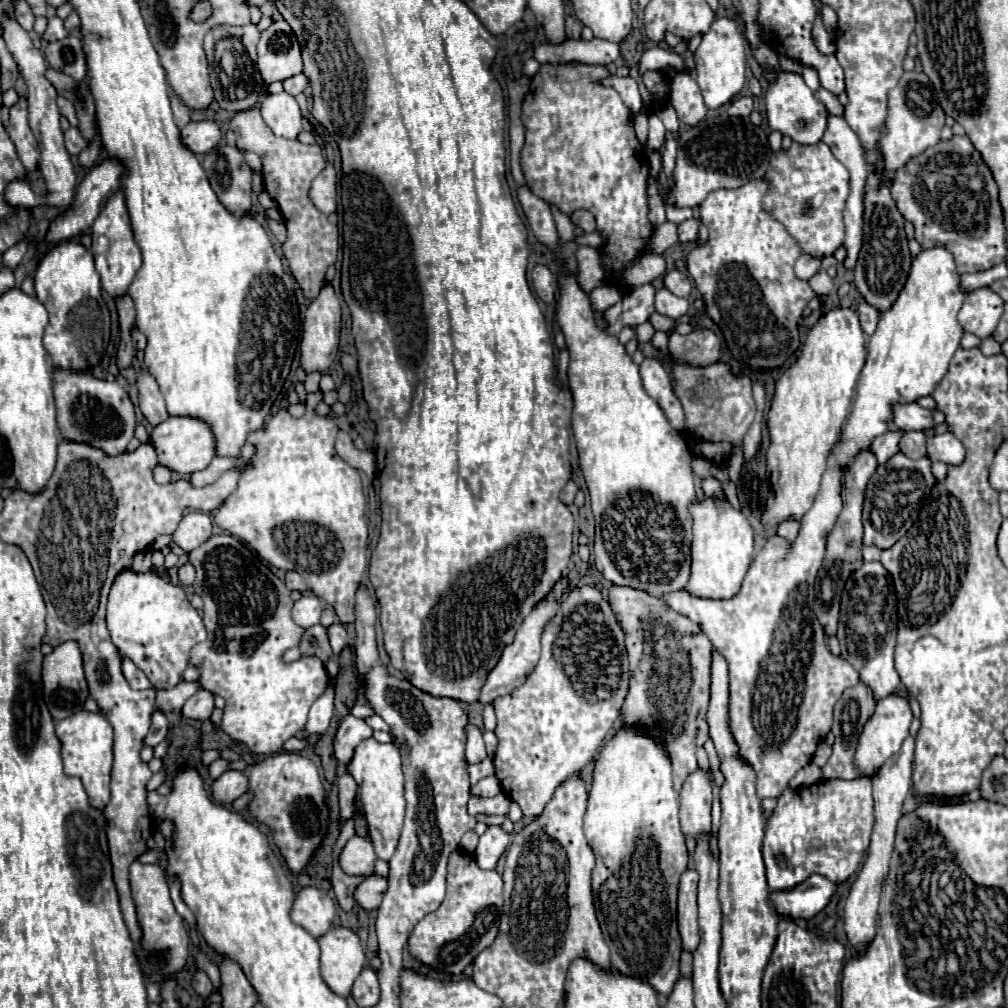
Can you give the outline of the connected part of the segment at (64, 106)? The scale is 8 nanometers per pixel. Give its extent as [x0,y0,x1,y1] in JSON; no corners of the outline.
[58,96,78,126]

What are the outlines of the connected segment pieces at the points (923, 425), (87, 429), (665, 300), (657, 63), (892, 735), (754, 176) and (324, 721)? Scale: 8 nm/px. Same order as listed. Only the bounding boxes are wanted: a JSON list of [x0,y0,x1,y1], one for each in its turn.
[[894,404,934,430],[52,368,136,456],[656,286,690,320],[640,46,684,72],[856,694,912,776],[666,112,772,206],[304,690,334,736]]

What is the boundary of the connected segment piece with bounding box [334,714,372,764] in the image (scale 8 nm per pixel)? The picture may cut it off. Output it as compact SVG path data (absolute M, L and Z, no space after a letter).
M348 714L336 732L336 742L334 742L334 754L342 764L348 764L352 760L354 748L372 736L372 728L362 720L352 714Z

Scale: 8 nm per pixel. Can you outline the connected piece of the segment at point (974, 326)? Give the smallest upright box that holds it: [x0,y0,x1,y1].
[958,286,1004,340]

